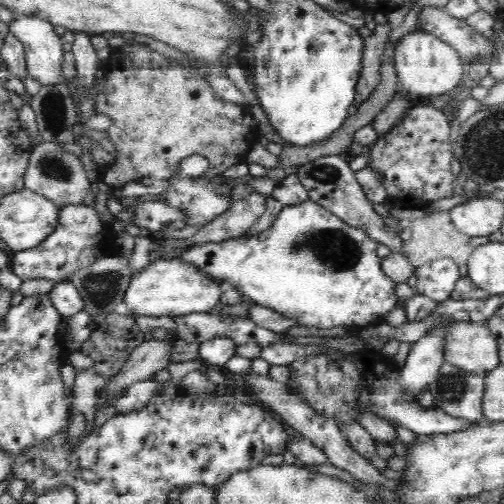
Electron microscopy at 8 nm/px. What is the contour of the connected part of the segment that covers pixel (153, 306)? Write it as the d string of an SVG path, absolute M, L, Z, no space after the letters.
M160 259L133 274L124 293L123 302L134 315L179 316L208 312L220 302L226 281L211 276L204 267L193 262Z

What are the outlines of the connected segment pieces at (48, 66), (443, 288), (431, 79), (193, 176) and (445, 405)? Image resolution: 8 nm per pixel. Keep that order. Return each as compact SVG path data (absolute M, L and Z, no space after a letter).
M15 15L16 19L9 23L9 32L14 34L25 48L26 70L28 75L36 78L44 85L66 85L62 77L62 55L65 50L61 36L54 30L54 25L36 16Z
M441 258L426 262L415 270L416 294L423 294L432 300L446 301L460 280L458 266L452 258Z
M414 31L404 35L395 46L393 61L400 89L413 97L448 93L460 85L467 65L450 44L426 31Z
M200 154L189 156L180 164L176 179L169 181L170 187L164 194L154 199L168 204L168 207L184 211L188 215L186 226L196 226L196 228L200 226L200 229L202 229L213 222L215 218L225 214L233 206L232 189L238 183L237 180L232 179L227 181L220 175L211 177L206 173L208 168L209 162L204 156Z
M444 361L436 381L429 384L434 407L471 423L483 420L484 375L465 371Z

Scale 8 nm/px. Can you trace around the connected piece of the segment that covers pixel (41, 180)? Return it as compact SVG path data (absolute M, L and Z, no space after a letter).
M41 142L33 148L26 172L24 173L24 185L26 189L43 194L48 200L57 202L61 206L83 204L91 192L91 184L86 178L86 171L80 156L64 151L60 146L62 142Z

